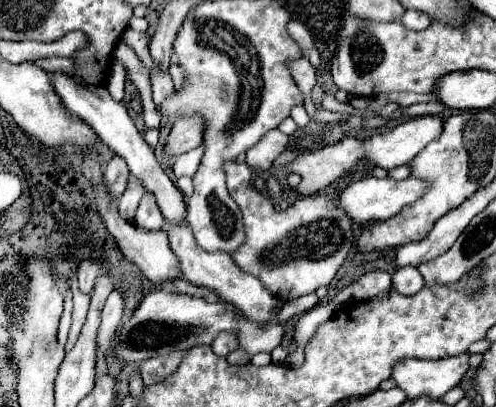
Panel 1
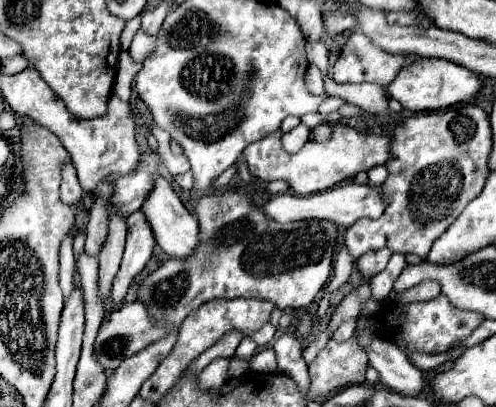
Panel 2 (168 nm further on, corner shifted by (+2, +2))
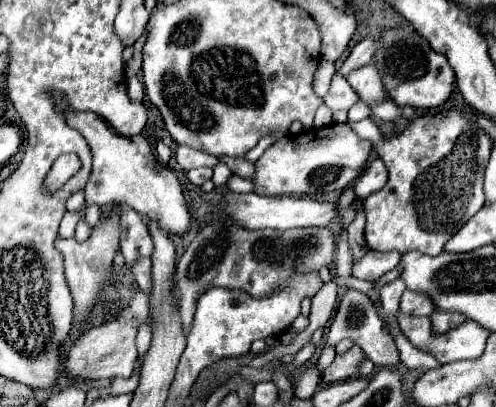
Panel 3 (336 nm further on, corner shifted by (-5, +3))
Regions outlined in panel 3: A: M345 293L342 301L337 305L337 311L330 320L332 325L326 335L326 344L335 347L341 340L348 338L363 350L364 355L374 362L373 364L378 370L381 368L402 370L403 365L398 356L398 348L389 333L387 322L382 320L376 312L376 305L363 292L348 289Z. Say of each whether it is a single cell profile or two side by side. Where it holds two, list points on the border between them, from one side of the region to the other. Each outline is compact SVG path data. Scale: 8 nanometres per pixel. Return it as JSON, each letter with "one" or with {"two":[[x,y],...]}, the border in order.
{"A":"one"}

